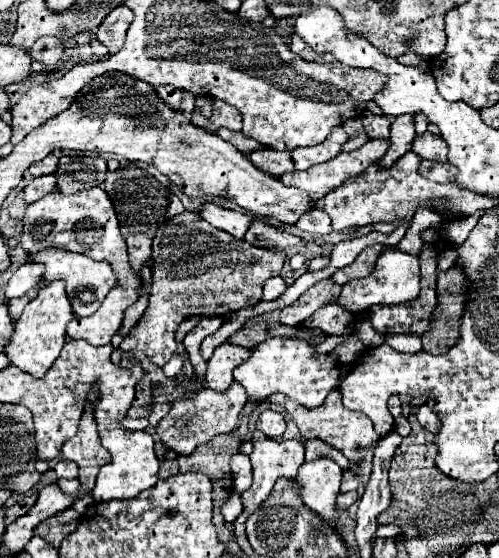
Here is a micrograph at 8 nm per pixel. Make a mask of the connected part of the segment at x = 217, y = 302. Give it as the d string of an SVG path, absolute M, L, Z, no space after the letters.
M185 210L173 216L157 230L153 240L153 286L149 306L139 324L123 340L121 350L143 350L153 364L165 366L177 350L175 332L185 318L227 316L259 304L265 280L279 276L283 262L285 252L257 248L253 266L253 246L203 222L197 212Z

